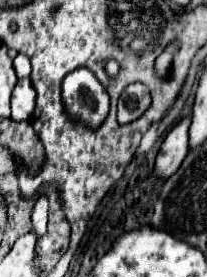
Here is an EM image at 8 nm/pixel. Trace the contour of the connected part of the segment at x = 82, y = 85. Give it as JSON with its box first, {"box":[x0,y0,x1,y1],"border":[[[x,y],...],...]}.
{"box":[62,69,110,129],"border":[[[74,69],[62,81],[62,105],[72,121],[98,129],[110,111],[110,97],[90,69]]]}

